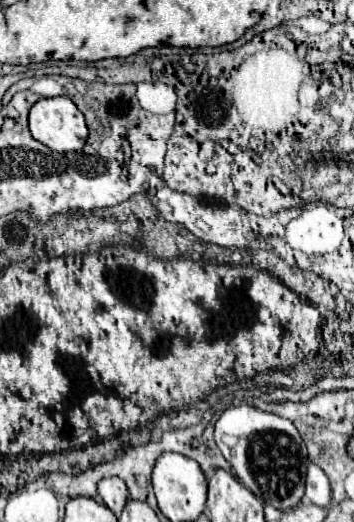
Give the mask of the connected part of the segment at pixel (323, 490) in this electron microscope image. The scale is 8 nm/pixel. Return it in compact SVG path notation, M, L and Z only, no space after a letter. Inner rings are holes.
M309 464L307 470L307 488L305 488L305 498L317 506L329 506L331 502L331 486L327 474L317 466Z

